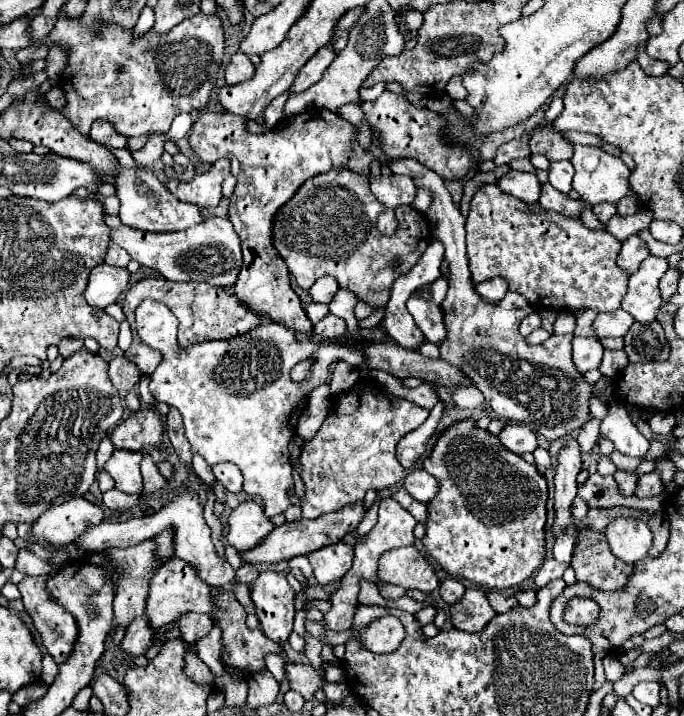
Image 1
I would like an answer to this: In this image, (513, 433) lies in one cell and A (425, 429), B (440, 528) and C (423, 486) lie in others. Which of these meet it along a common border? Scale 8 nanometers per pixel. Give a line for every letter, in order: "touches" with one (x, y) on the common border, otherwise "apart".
A: apart
B: touches (506, 448)
C: apart

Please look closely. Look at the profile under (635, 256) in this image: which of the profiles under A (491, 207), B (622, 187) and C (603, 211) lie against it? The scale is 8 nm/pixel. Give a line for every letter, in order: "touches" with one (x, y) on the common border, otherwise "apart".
A: touches (618, 264)
B: apart
C: apart

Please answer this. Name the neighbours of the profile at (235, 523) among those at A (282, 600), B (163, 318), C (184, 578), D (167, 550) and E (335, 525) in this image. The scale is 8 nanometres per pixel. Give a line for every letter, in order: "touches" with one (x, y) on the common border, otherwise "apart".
A: apart
B: touches (262, 508)
C: apart
D: apart
E: touches (258, 542)

